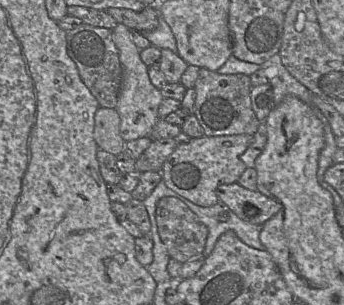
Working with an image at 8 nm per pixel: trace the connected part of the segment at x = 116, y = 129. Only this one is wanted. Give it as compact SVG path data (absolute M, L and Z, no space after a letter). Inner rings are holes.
M99 107L94 116L94 140L100 150L118 155L125 150L116 108Z

